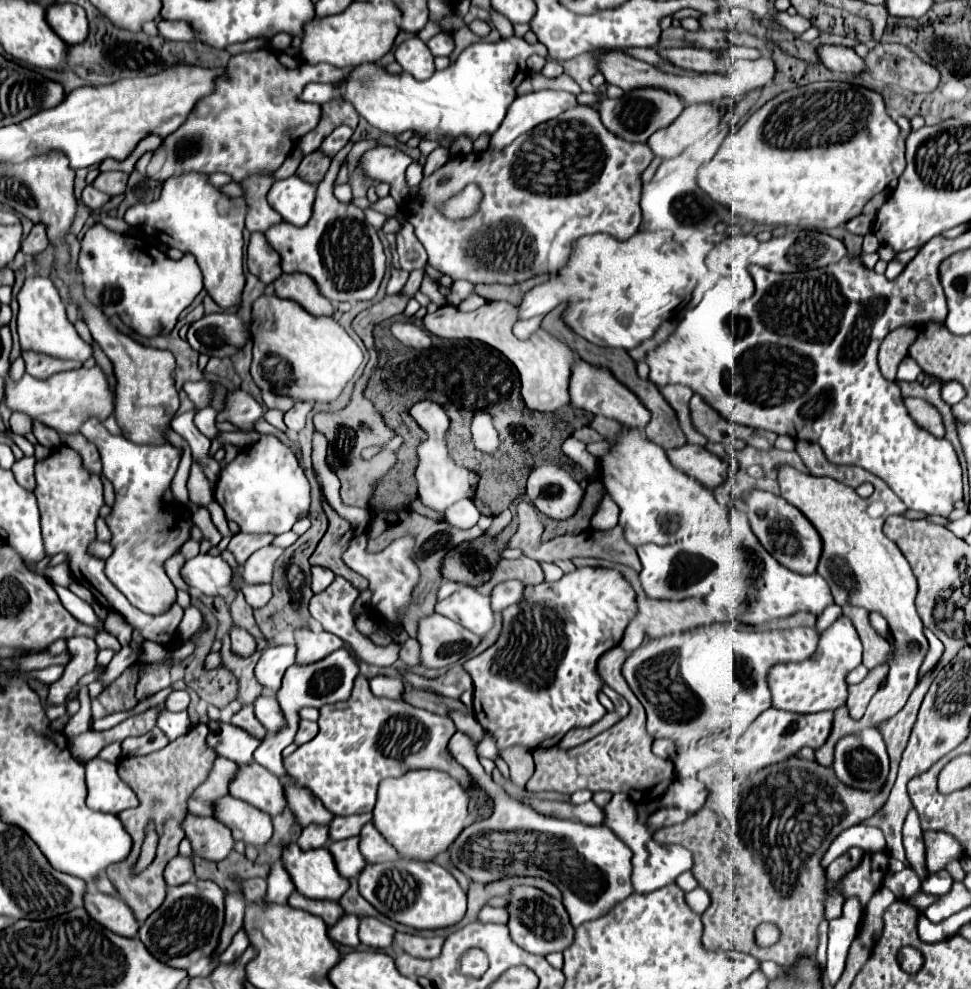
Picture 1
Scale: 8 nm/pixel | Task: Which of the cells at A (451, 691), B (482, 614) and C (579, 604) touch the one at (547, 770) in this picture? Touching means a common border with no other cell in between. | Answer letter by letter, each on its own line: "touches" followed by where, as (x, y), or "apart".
A: apart
B: apart
C: touches (597, 662)

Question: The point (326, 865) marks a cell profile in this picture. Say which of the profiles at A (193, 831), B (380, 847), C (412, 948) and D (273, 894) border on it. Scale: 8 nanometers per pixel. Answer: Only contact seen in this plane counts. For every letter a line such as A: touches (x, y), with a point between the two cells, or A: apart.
A: apart
B: apart
C: apart
D: touches (288, 874)

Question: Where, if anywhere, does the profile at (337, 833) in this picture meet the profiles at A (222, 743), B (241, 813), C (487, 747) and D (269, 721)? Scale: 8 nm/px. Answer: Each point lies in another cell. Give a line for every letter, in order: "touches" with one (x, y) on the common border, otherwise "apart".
A: apart
B: apart
C: apart
D: apart

